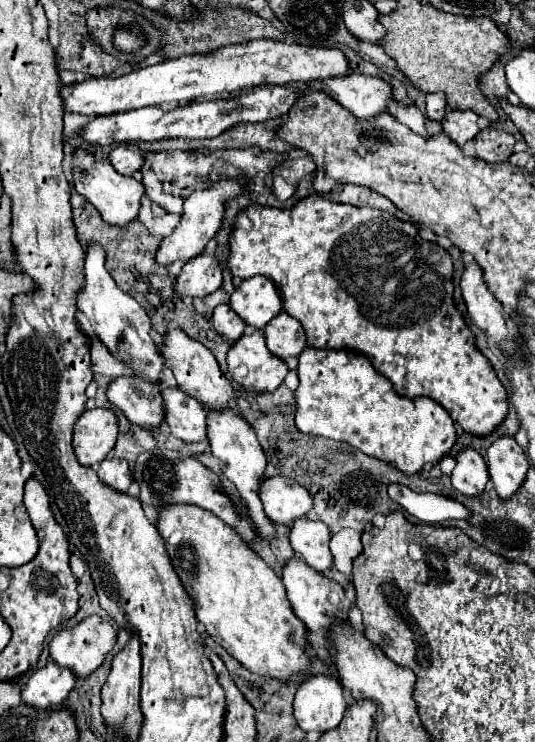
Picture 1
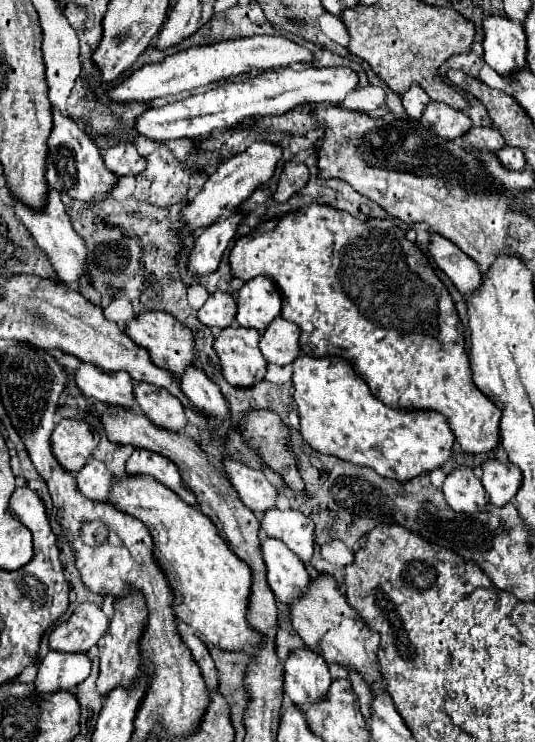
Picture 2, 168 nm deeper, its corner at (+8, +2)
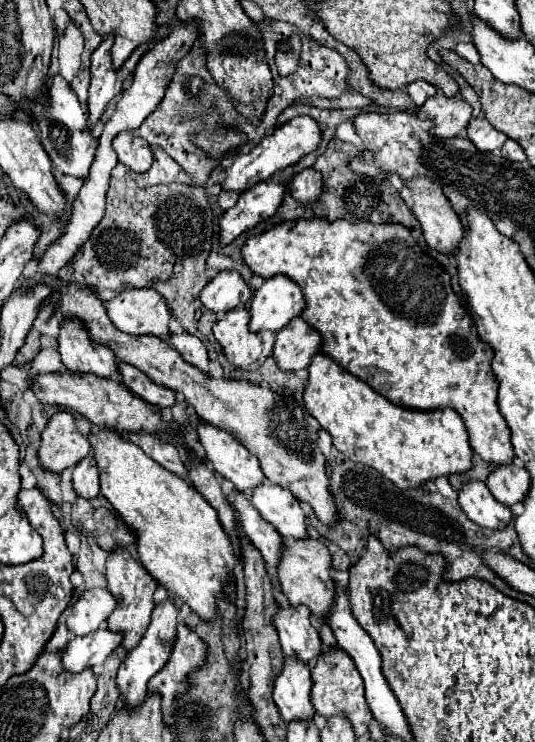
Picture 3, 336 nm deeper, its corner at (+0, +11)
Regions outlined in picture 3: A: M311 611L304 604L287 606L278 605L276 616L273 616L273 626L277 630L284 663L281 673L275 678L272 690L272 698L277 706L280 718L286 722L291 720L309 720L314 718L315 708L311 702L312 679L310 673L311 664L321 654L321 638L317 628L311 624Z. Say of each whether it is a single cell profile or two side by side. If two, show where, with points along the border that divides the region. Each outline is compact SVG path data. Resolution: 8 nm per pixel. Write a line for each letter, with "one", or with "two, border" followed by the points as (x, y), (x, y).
A: two, border (284, 657), (296, 656), (305, 663), (310, 664)

